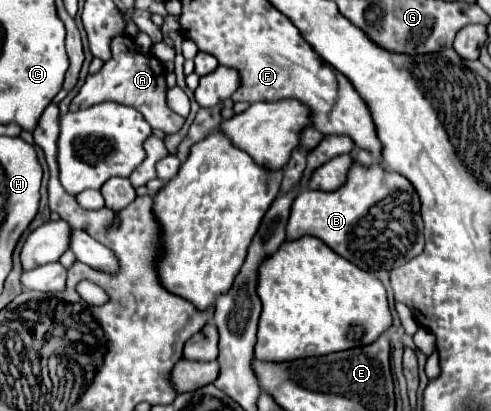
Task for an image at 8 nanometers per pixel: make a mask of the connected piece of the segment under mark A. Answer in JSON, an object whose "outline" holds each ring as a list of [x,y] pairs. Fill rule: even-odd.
{"outline":[[[127,33],[113,37],[111,53],[113,57],[95,75],[87,75],[83,87],[71,101],[69,111],[81,111],[103,101],[115,101],[115,103],[137,109],[153,129],[161,129],[163,133],[177,133],[183,127],[185,119],[167,107],[167,101],[165,101],[167,83],[165,83],[163,63],[157,57],[139,53],[135,49],[133,37],[129,37]]]}

